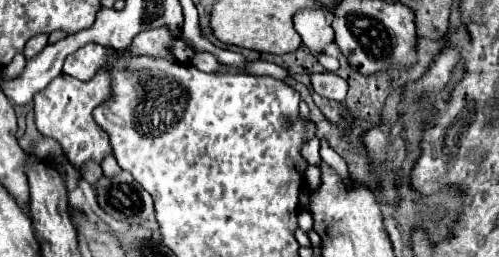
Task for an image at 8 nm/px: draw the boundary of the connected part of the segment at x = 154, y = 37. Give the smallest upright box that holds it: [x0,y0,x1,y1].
[125,28,175,60]

